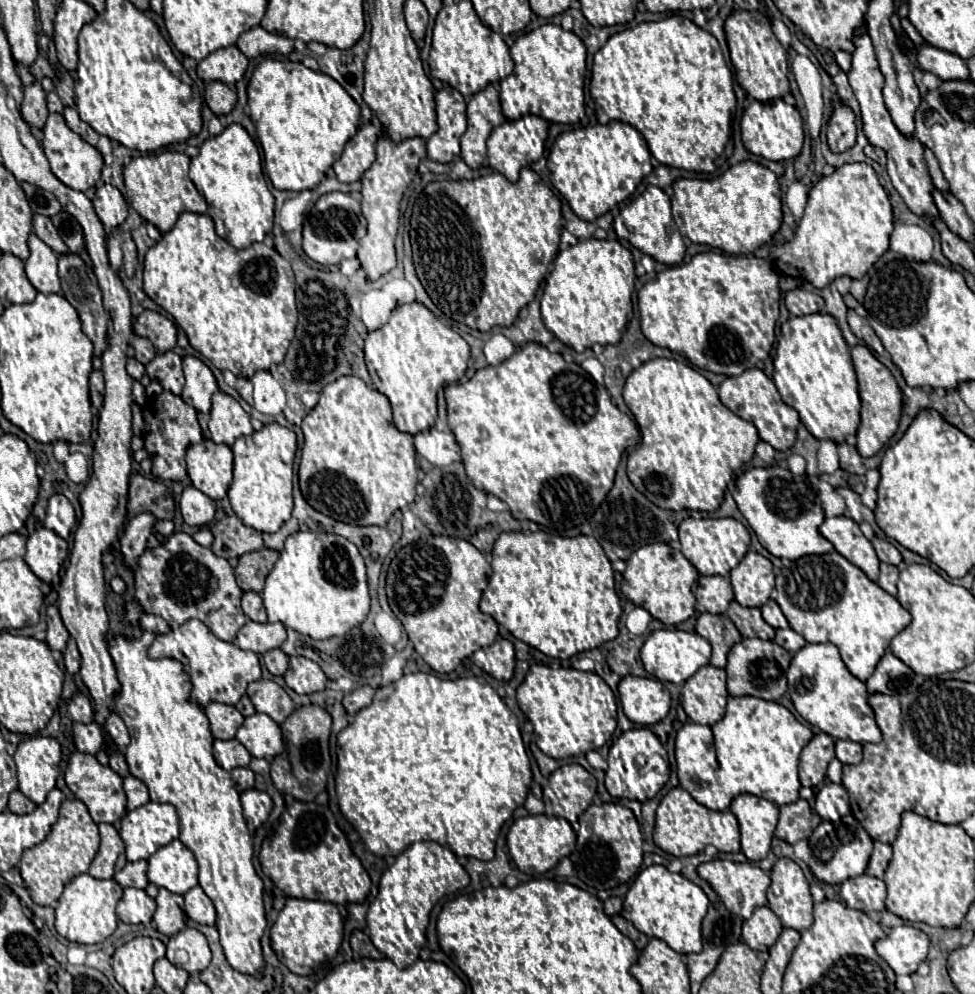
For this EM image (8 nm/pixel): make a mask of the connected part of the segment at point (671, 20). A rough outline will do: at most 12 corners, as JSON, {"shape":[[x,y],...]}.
{"shape":[[681,15],[611,35],[593,59],[601,125],[659,163],[713,173],[733,73]]}

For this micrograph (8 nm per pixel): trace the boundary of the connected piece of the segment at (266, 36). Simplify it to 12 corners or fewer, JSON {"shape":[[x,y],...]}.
{"shape":[[261,25],[251,27],[237,39],[247,57],[263,53],[289,55],[293,41],[269,33]]}

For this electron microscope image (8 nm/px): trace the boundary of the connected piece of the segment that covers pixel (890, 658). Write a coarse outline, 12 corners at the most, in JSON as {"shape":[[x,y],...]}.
{"shape":[[885,651],[865,683],[869,693],[901,695],[917,687],[913,669]]}

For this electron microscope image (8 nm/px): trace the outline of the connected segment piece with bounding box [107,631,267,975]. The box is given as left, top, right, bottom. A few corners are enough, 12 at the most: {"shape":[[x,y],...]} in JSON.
{"shape":[[107,639],[129,773],[171,803],[227,961],[263,969],[263,881],[185,663]]}

